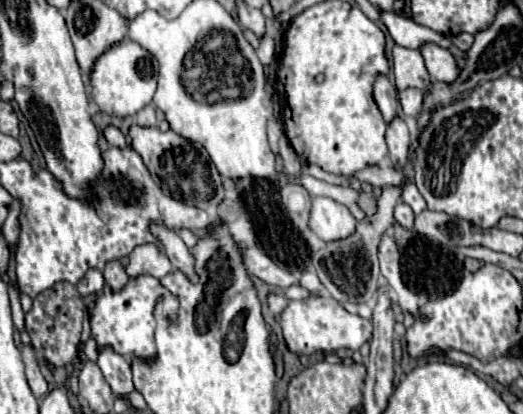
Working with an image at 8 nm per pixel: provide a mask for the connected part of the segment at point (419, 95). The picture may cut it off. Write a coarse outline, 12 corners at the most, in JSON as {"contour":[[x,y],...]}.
{"contour":[[417,88],[399,92],[401,108],[417,118],[421,112],[423,92]]}

